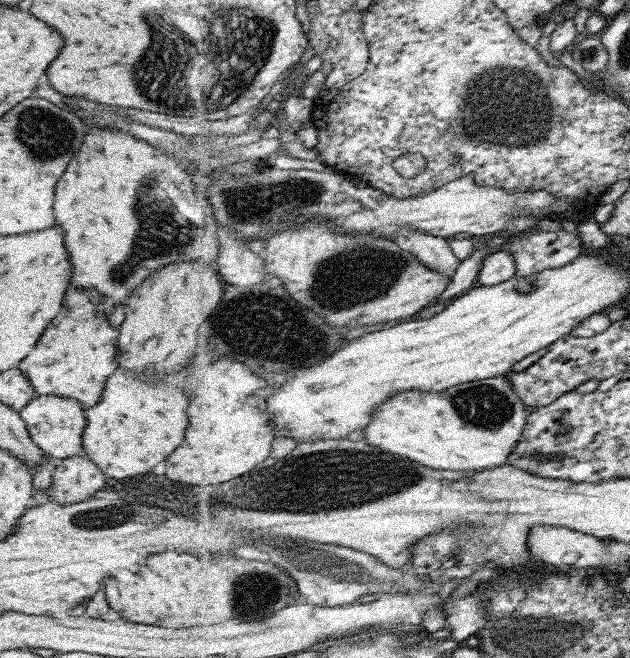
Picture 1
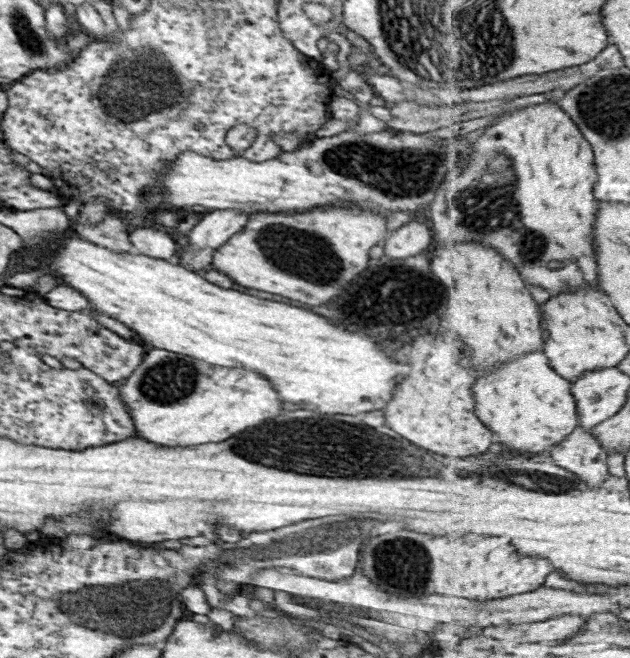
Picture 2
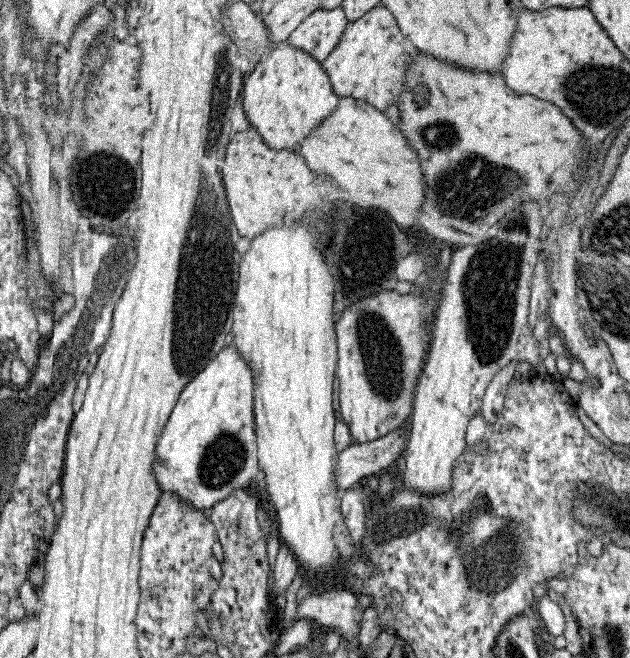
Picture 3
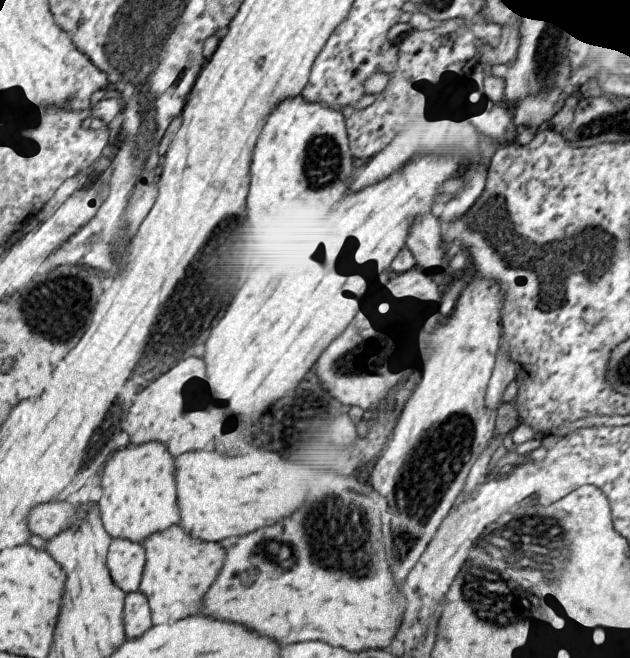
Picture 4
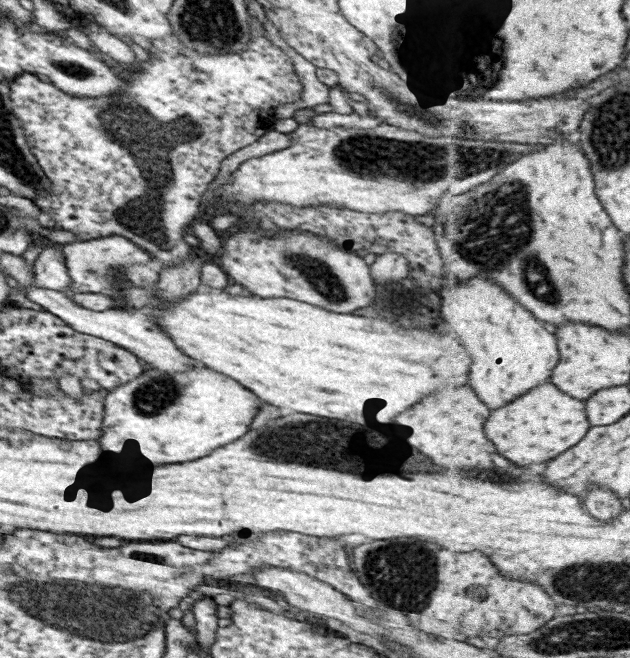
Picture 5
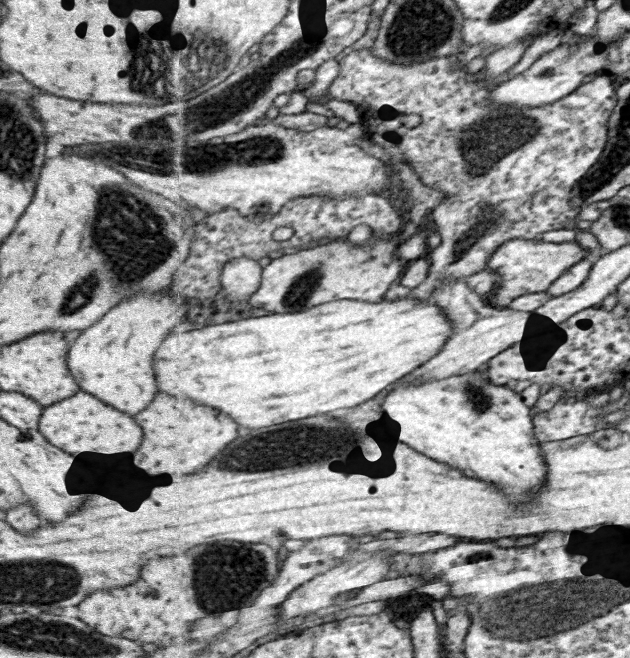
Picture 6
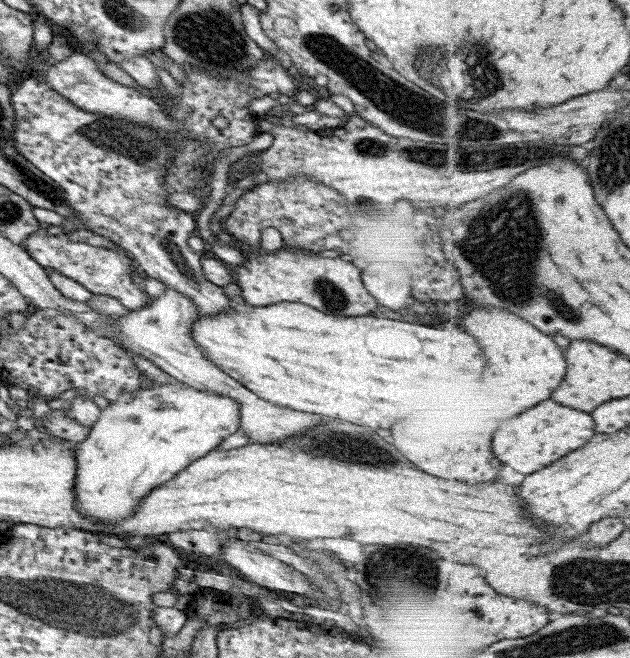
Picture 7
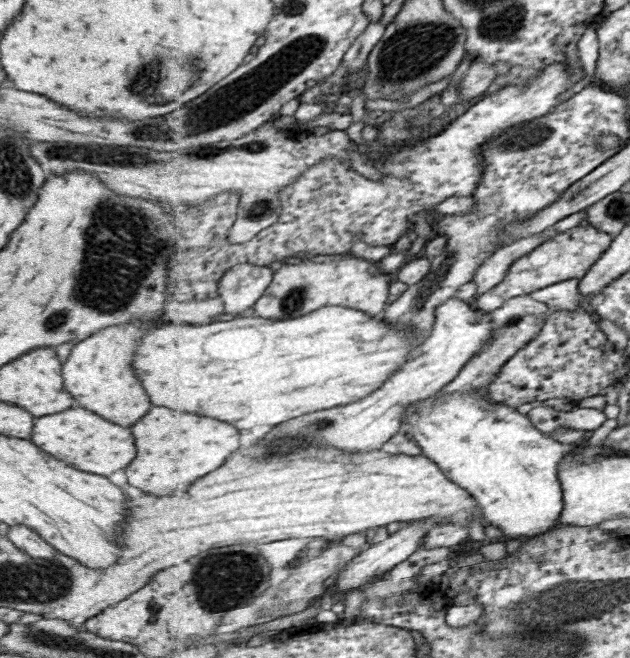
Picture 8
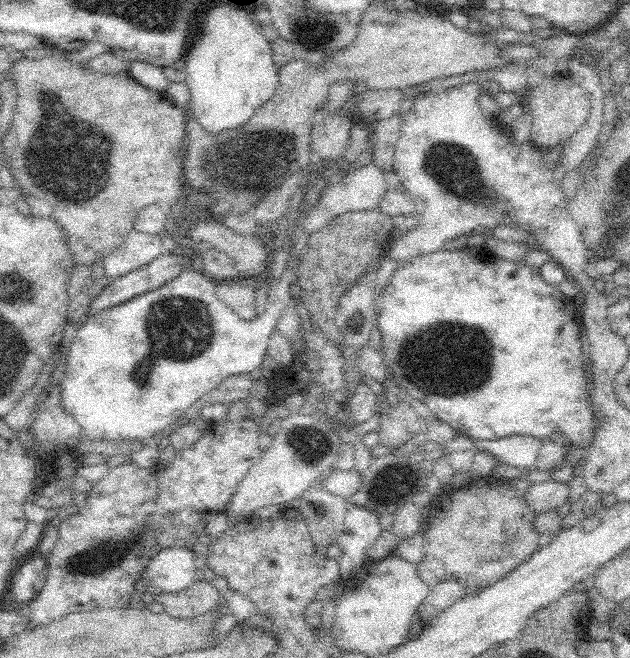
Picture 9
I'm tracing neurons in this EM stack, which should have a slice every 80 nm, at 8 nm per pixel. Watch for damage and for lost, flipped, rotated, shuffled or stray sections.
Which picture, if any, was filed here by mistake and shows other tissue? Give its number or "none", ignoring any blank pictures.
9

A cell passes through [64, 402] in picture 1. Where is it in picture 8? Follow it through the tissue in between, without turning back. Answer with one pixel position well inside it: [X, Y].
[8, 420]

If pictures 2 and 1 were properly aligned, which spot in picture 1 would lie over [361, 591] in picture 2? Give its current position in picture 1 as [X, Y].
[295, 622]

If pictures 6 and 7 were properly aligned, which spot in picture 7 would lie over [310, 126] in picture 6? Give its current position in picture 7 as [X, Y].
[319, 126]

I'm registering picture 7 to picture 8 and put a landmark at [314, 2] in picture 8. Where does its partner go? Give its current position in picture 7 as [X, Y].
[315, 2]

